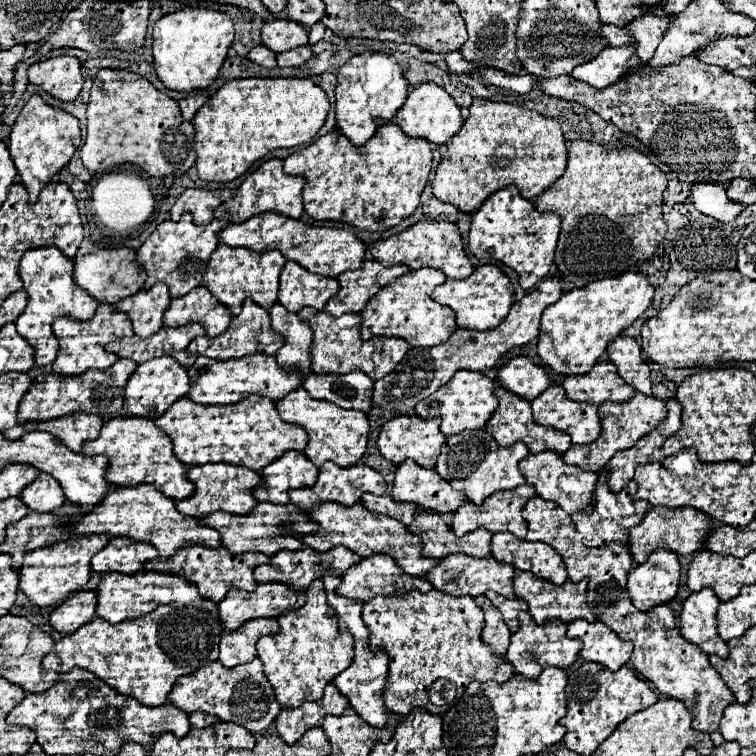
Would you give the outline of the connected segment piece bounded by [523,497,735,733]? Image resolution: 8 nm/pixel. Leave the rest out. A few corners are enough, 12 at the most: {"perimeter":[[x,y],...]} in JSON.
{"perimeter":[[557,503],[523,507],[587,605],[635,645],[629,667],[711,733],[735,701],[669,605],[627,595],[629,547],[587,547]]}

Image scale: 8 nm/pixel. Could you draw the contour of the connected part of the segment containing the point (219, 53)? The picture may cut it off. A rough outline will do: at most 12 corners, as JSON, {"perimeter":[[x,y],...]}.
{"perimeter":[[185,7],[153,25],[167,89],[205,89],[233,43],[229,13]]}

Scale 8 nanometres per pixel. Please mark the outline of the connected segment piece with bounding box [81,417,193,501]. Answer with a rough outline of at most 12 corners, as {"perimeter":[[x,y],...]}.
{"perimeter":[[113,417],[83,455],[113,485],[187,499],[193,483],[155,421]]}

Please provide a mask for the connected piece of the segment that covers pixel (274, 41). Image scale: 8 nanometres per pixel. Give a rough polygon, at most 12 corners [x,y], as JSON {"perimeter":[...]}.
{"perimeter":[[291,19],[267,21],[263,45],[275,53],[307,45],[307,31]]}

